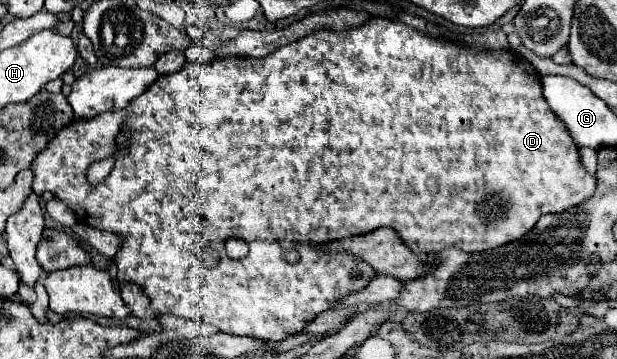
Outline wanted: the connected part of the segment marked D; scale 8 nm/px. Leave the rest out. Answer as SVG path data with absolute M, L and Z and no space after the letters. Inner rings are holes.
M368 18L364 24L344 30L322 28L302 40L296 40L294 44L278 48L264 58L230 56L216 58L206 64L186 62L182 70L160 76L146 92L130 100L122 112L104 112L102 116L94 116L90 120L72 120L66 124L54 136L54 140L50 140L48 148L36 156L30 170L34 172L32 190L38 196L42 192L52 192L74 210L78 222L114 232L122 238L122 246L114 256L118 280L140 284L152 300L152 308L156 308L160 314L174 314L180 318L214 324L220 332L260 340L284 340L286 336L300 332L310 320L314 320L316 314L328 310L334 300L346 296L348 292L362 290L368 280L374 278L374 270L360 258L354 258L352 254L322 254L312 250L312 244L342 240L354 234L368 234L380 226L386 226L394 228L400 240L418 256L438 254L446 248L458 248L462 252L486 252L522 238L526 232L530 232L530 228L534 228L540 216L566 212L586 202L596 188L596 178L584 170L574 140L544 100L540 76L522 56L516 54L514 62L514 52L510 50L474 50L440 36L434 38L422 34L404 22L388 18ZM122 126L132 130L130 152L116 158L114 170L102 184L90 186L86 182L88 166L116 152L114 138ZM228 238L246 240L250 246L248 256L242 260L230 260L224 252L224 242ZM204 248L218 252L220 262L216 268L204 268L200 264L198 252ZM290 248L300 252L300 262L294 266L286 264L282 258L282 252Z

